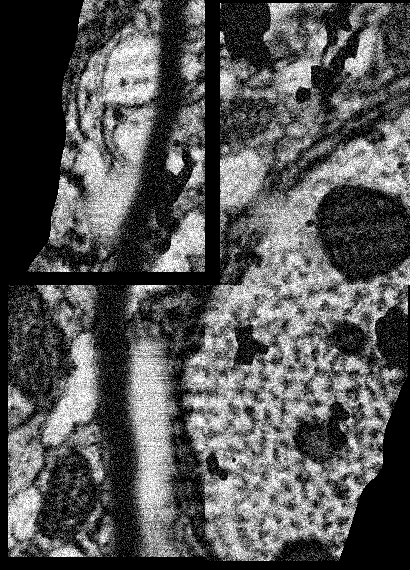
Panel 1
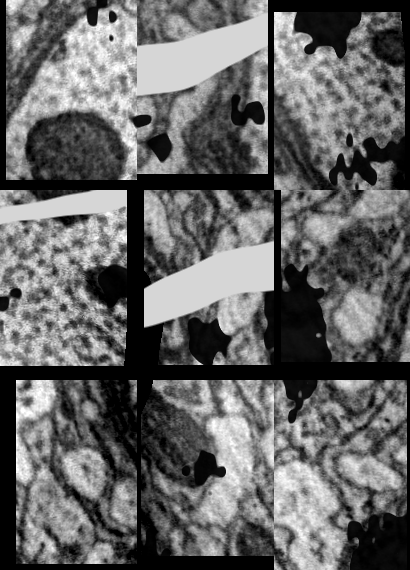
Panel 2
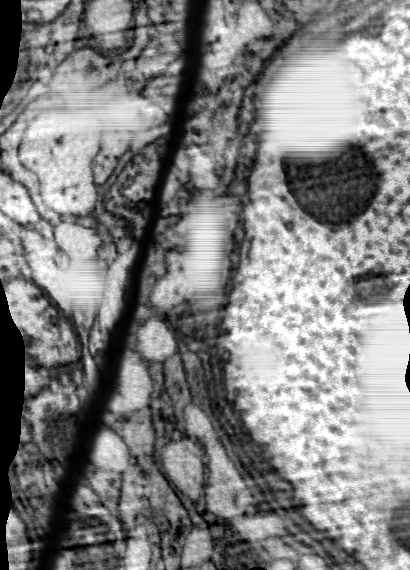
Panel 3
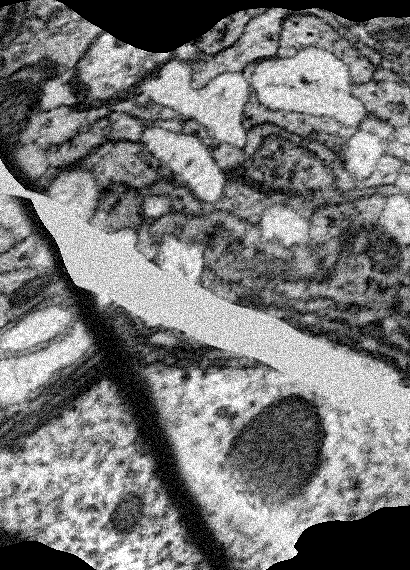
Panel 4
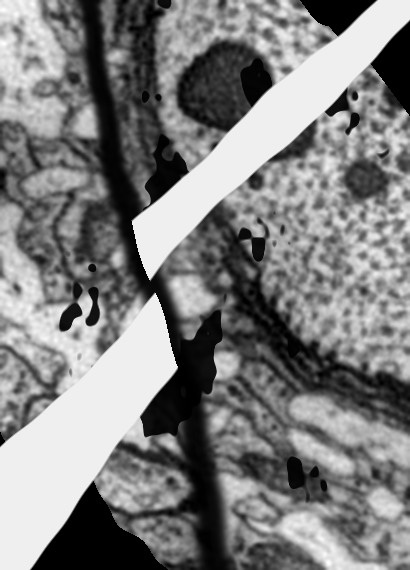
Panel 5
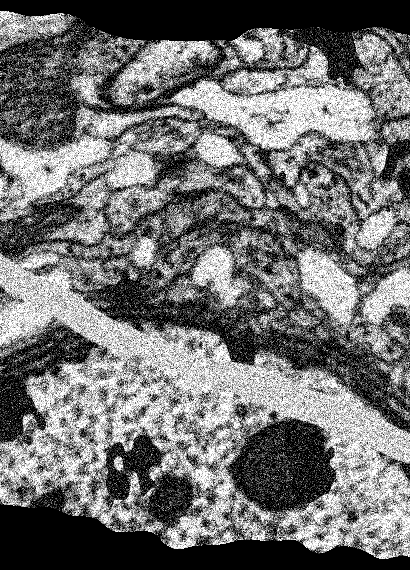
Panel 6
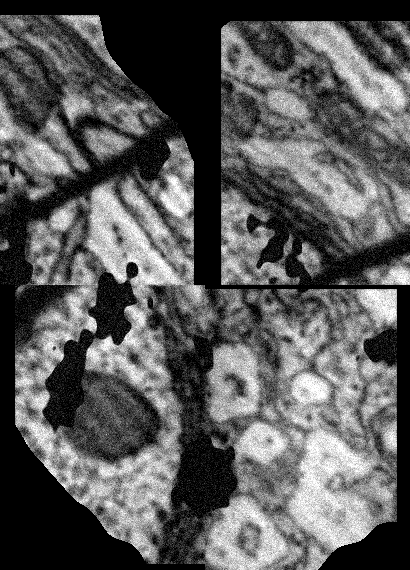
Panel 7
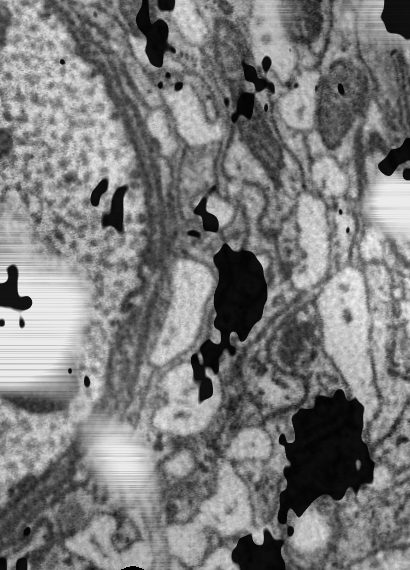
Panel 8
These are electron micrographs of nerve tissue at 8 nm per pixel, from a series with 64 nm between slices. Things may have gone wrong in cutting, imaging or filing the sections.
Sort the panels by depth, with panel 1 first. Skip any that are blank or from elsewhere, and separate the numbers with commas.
1, 2, 3, 4, 5, 6, 7, 8

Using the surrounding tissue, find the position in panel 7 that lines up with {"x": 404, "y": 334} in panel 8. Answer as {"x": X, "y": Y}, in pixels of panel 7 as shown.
{"x": 176, "y": 224}

